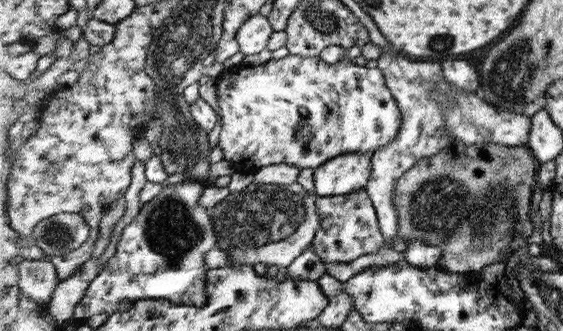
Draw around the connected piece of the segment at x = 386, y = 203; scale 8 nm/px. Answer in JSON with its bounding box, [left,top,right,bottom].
[365,50,453,248]

